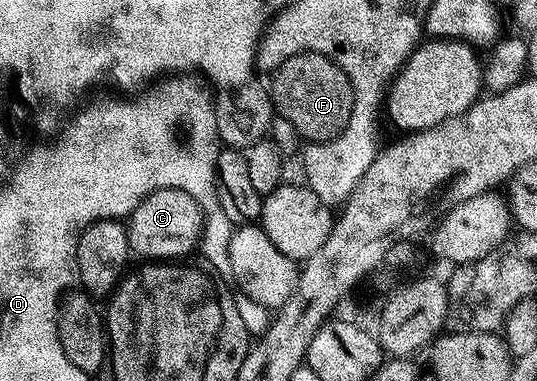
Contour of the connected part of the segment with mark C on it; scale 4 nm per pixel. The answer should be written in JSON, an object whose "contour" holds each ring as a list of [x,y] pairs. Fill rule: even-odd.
{"contour":[[[158,188],[156,192],[151,192],[147,197],[145,197],[136,208],[131,212],[130,216],[126,217],[125,220],[125,227],[127,229],[127,247],[130,249],[132,253],[135,252],[139,256],[139,258],[146,258],[148,261],[151,262],[171,262],[174,261],[176,258],[183,258],[187,251],[190,250],[191,247],[194,246],[195,243],[200,243],[201,240],[201,233],[204,231],[205,228],[205,214],[199,208],[199,204],[195,199],[193,199],[189,194],[185,194],[185,190],[177,190],[176,188]]]}

